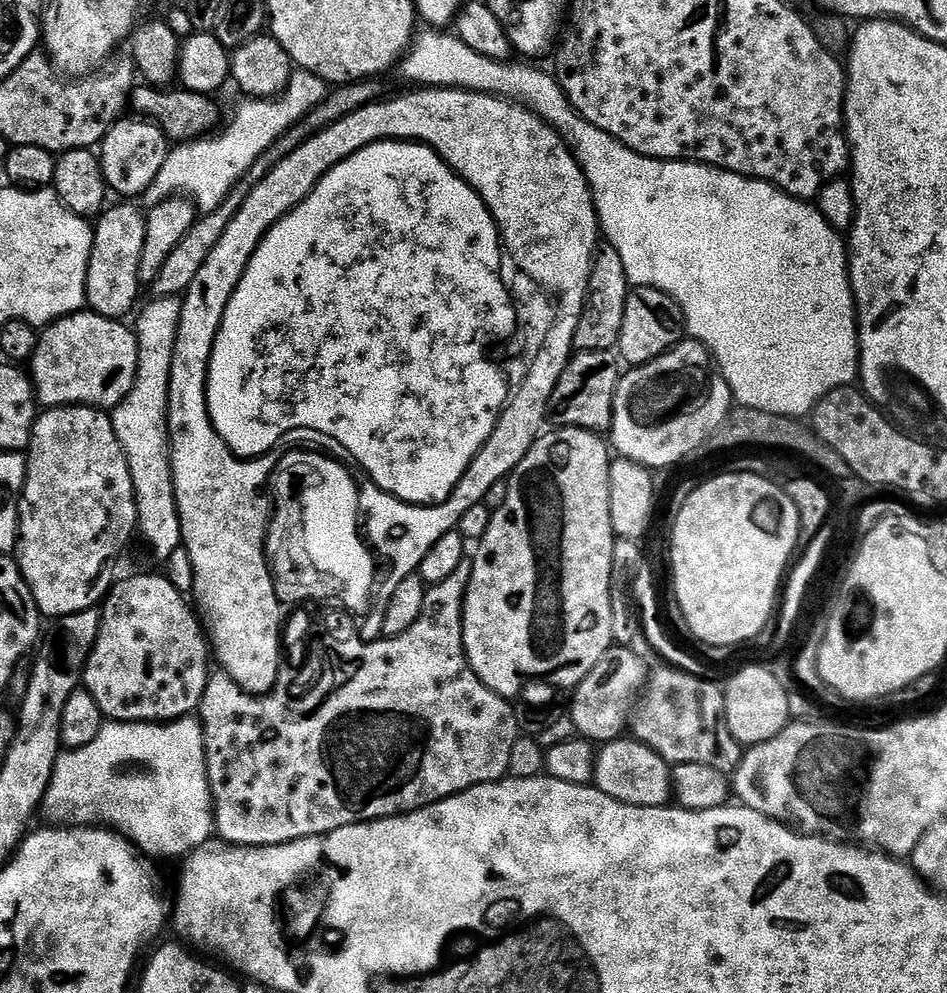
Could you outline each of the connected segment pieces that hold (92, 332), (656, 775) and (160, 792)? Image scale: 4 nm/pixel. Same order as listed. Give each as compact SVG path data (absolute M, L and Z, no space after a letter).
M81 310L47 325L39 333L36 353L30 361L30 379L36 389L37 401L45 409L83 406L97 410L116 408L130 394L136 381L140 361L141 341L120 320L99 316L91 310Z
M617 738L601 748L594 756L594 787L602 794L639 808L662 808L669 803L673 797L670 765L657 752L631 738Z
M181 718L159 724L105 723L94 738L94 742L75 750L61 751L60 755L57 756L56 765L42 801L42 812L48 816L53 816L56 819L53 821L64 826L107 826L109 829L119 832L125 840L132 841L133 845L148 858L157 858L156 856L165 856L168 860L174 859L175 856L184 858L187 857L188 853L205 847L210 840L208 832L210 836L214 828L214 809L212 793L208 786L208 766L204 763L204 729L199 719Z

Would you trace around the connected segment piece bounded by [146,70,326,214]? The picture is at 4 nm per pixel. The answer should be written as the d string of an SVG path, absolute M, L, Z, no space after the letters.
M303 70L293 71L284 91L275 98L248 98L244 105L232 116L228 129L221 136L209 135L180 142L169 151L162 170L158 170L156 180L146 193L149 205L156 206L168 202L177 194L187 198L201 209L201 213L213 212L244 175L256 164L256 159L279 138L288 132L307 112L312 112L324 100L326 85L314 74Z

